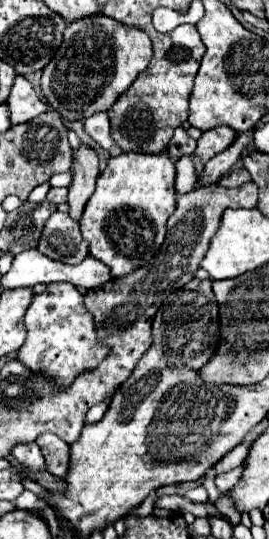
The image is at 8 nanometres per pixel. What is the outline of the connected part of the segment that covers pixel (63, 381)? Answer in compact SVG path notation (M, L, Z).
M51 283L41 295L35 295L23 323L27 339L17 351L17 359L33 373L45 373L51 377L57 389L67 389L77 375L99 367L111 351L109 345L97 339L93 315L85 309L83 295L71 283Z

